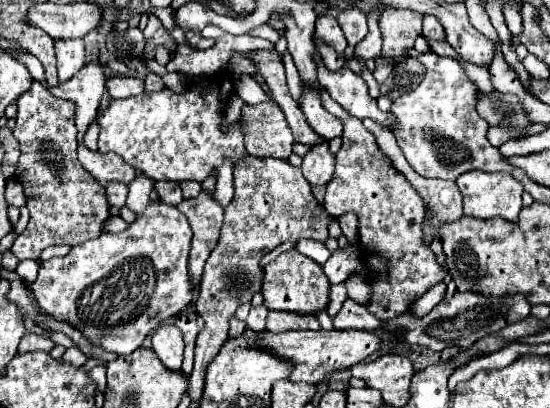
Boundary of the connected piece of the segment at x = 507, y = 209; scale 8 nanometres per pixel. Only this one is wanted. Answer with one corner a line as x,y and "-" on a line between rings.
468,171
456,179
460,193
464,197
464,215
478,219
502,217
508,221
518,221
518,213
522,209
522,185
508,173
484,173
484,171

